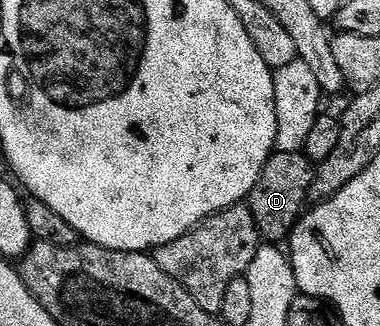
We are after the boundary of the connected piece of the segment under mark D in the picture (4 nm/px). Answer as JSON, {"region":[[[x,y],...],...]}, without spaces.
{"region":[[[276,151],[267,160],[261,171],[261,179],[257,179],[249,198],[253,219],[257,223],[260,238],[264,242],[283,243],[290,238],[311,196],[316,168],[316,162],[309,160],[304,152],[281,153]]]}

